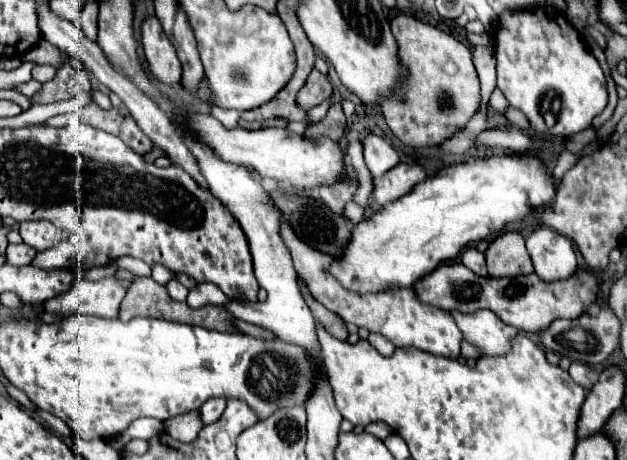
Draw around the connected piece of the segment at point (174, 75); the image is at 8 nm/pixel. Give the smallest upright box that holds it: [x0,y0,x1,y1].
[143,17,181,85]

